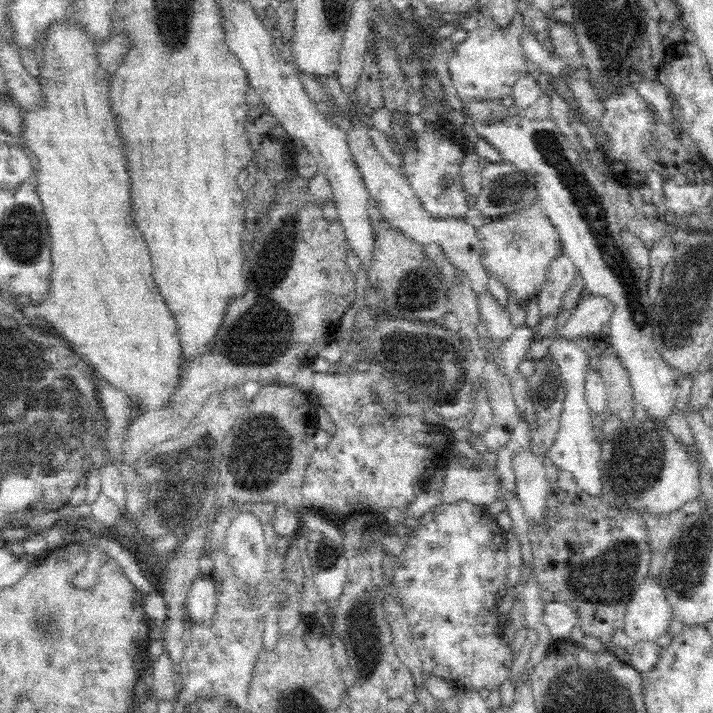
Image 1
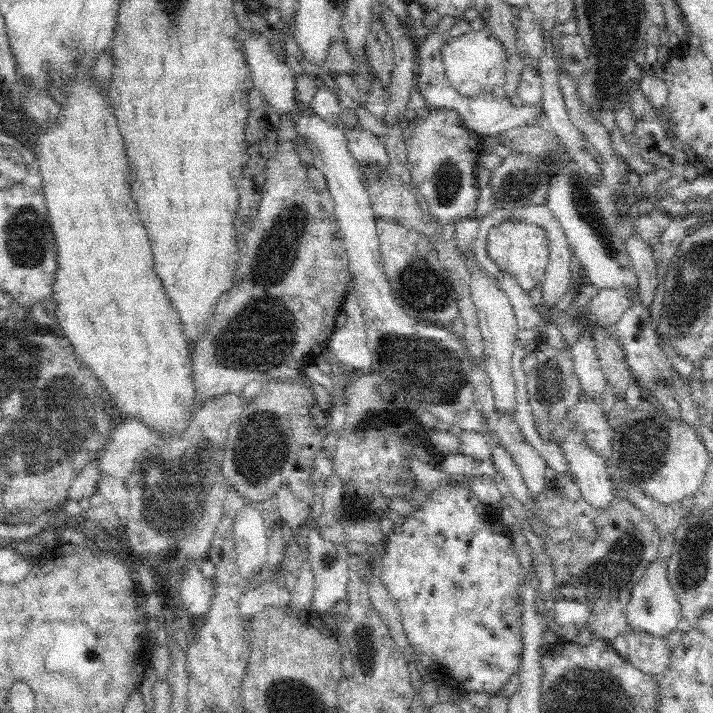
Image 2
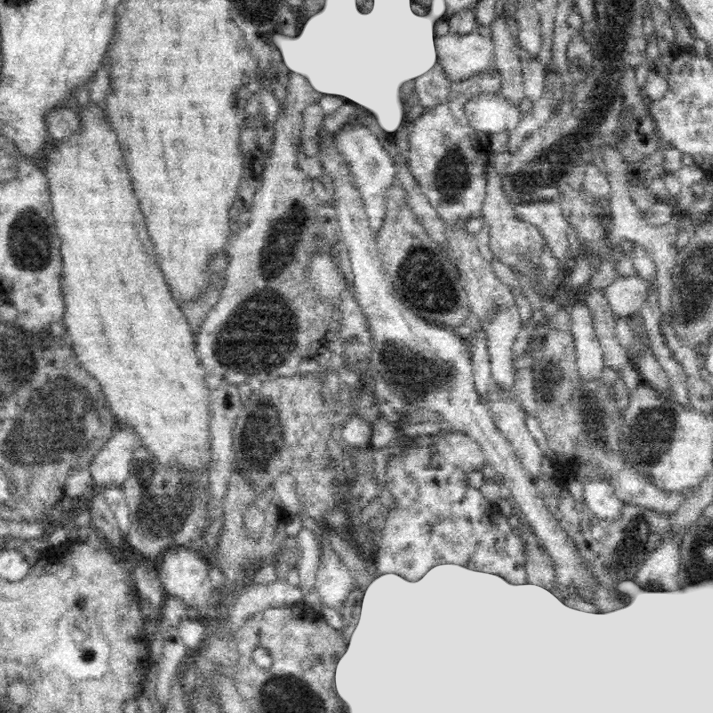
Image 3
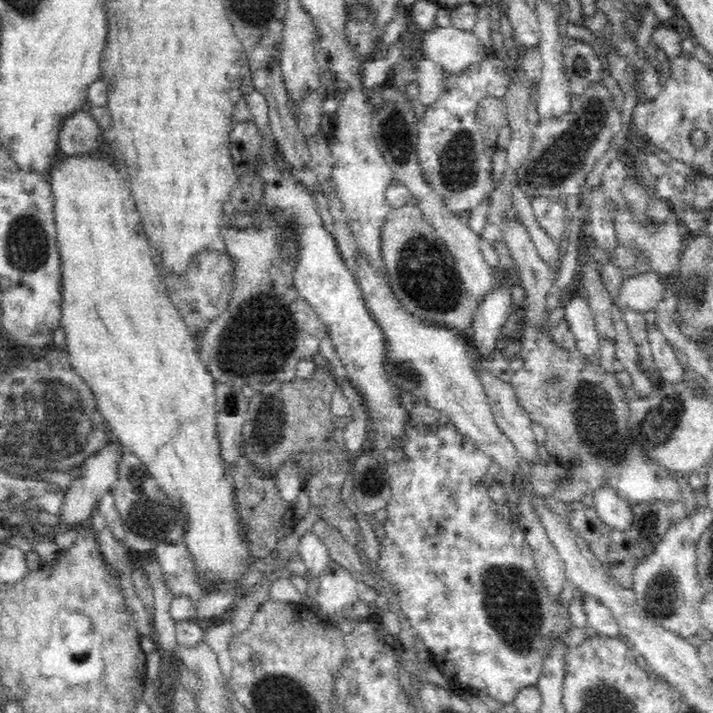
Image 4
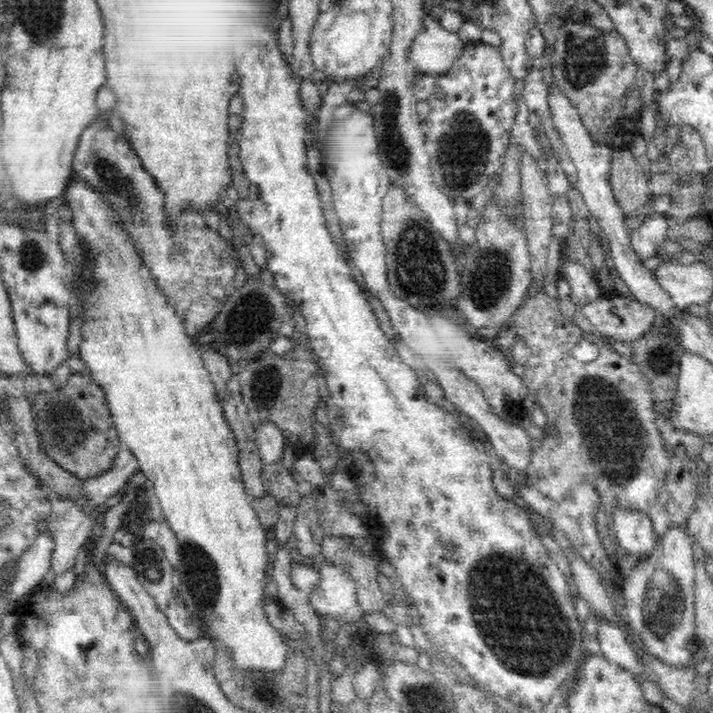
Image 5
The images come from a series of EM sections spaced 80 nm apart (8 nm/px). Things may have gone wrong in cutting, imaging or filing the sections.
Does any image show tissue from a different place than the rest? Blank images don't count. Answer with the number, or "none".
none

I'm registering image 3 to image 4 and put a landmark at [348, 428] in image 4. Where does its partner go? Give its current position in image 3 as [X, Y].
[344, 423]

